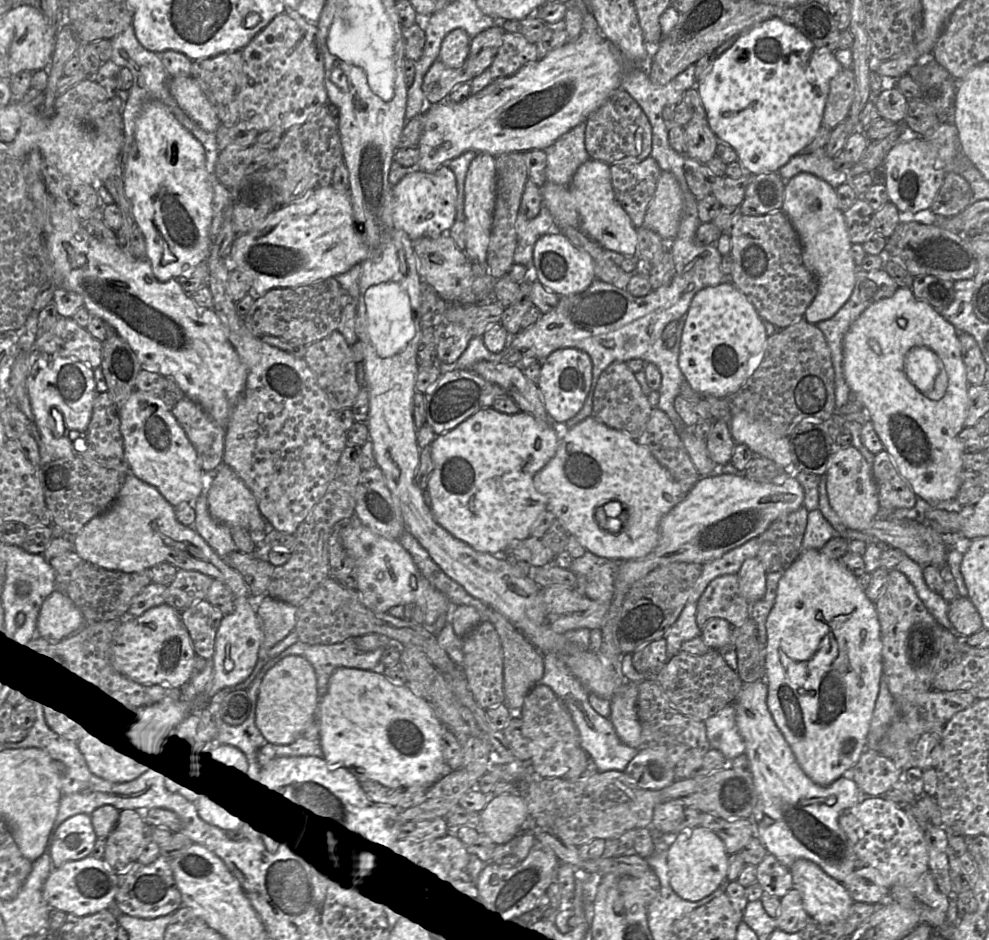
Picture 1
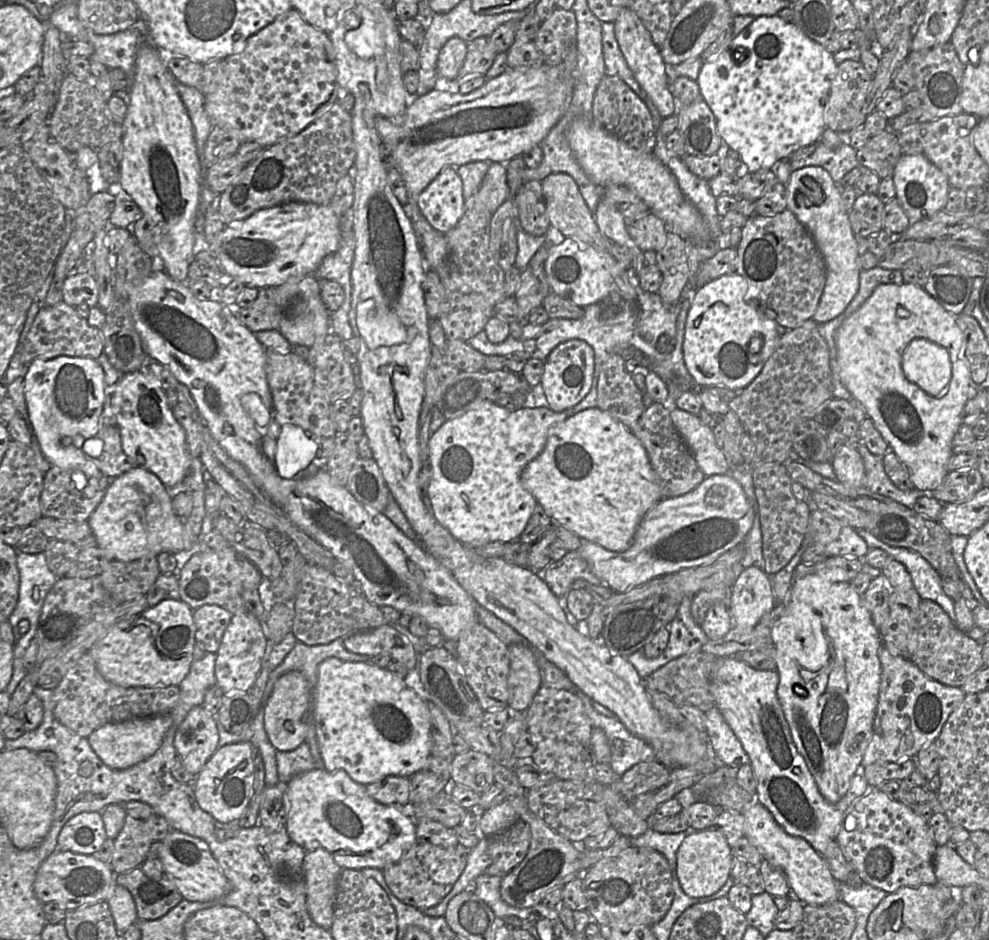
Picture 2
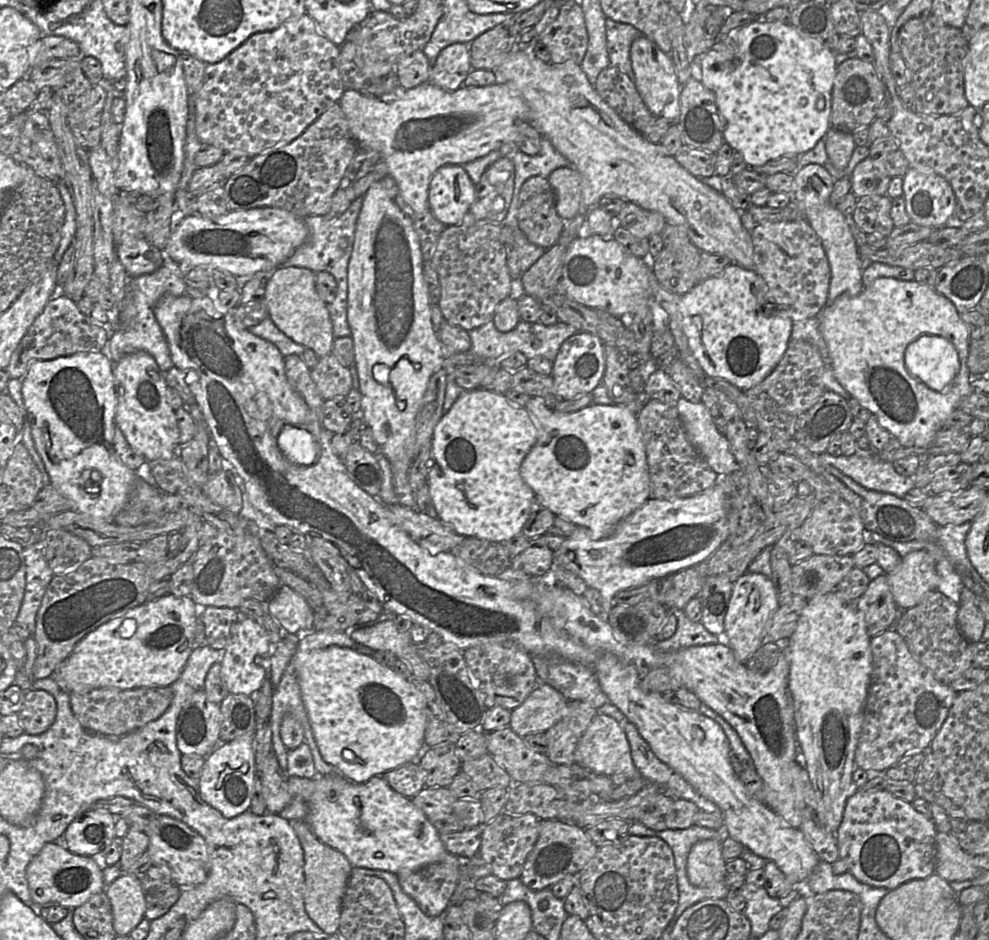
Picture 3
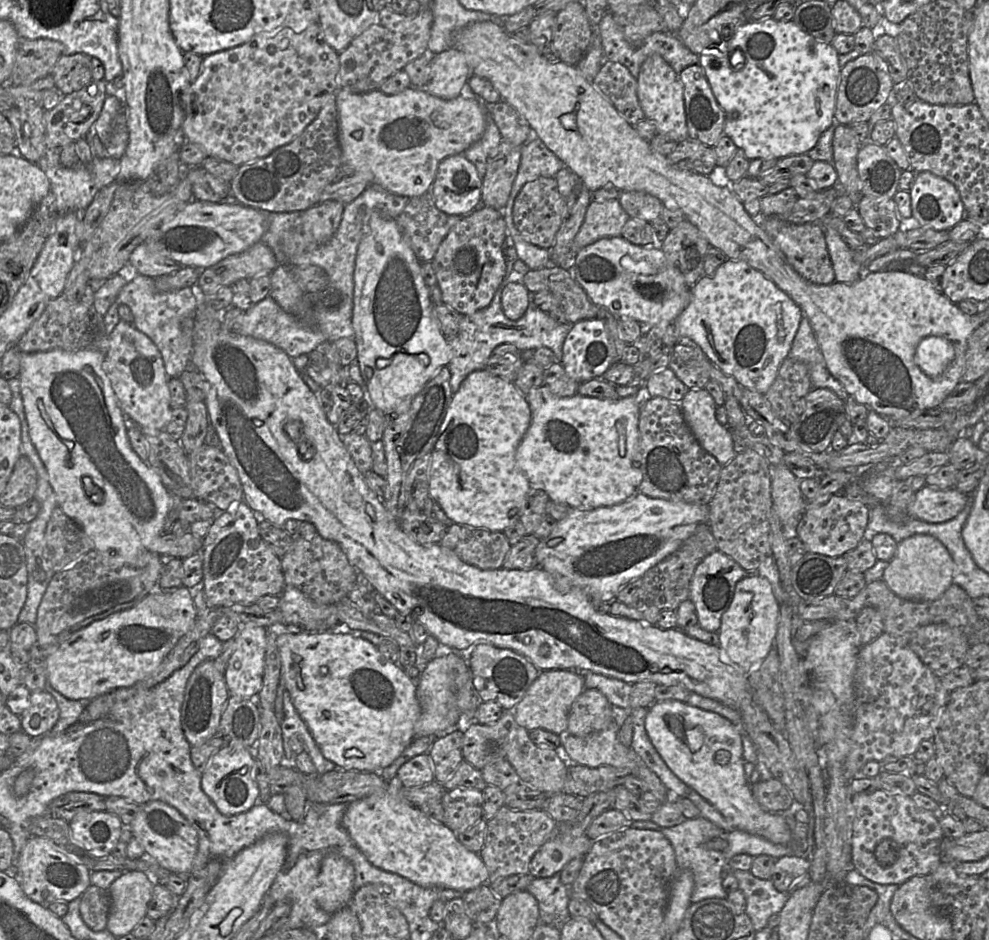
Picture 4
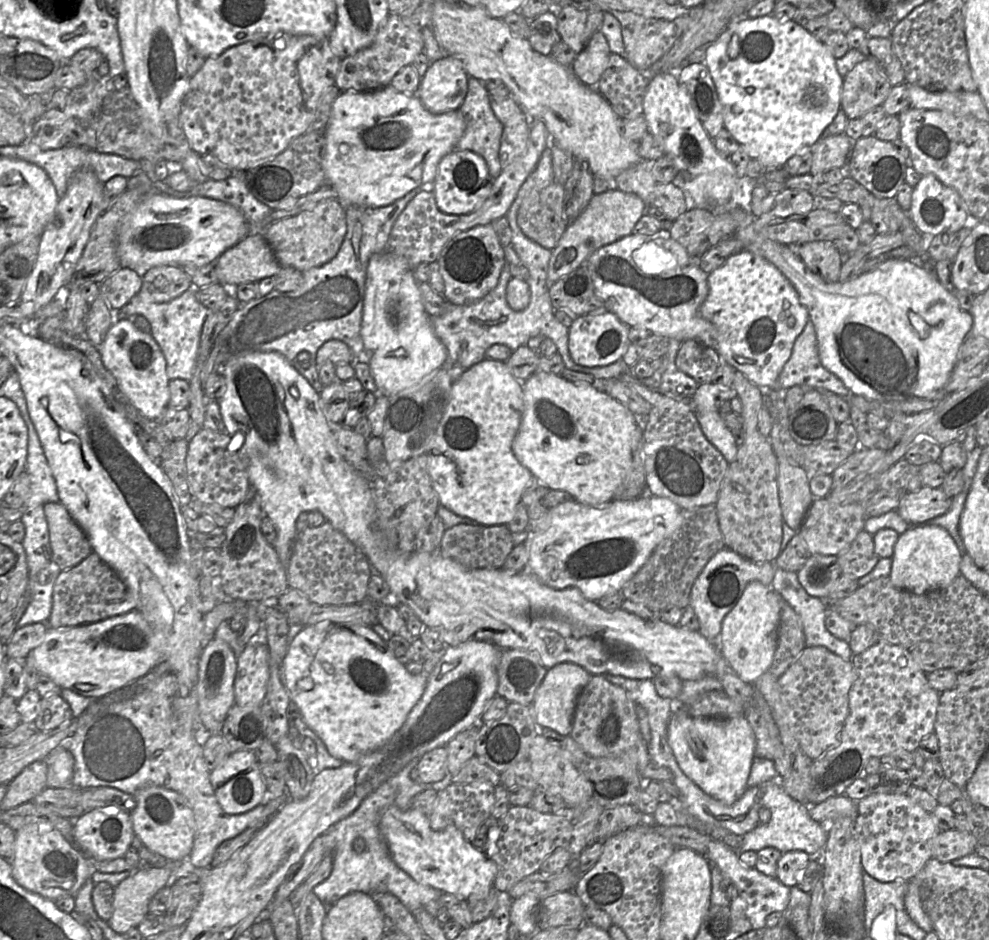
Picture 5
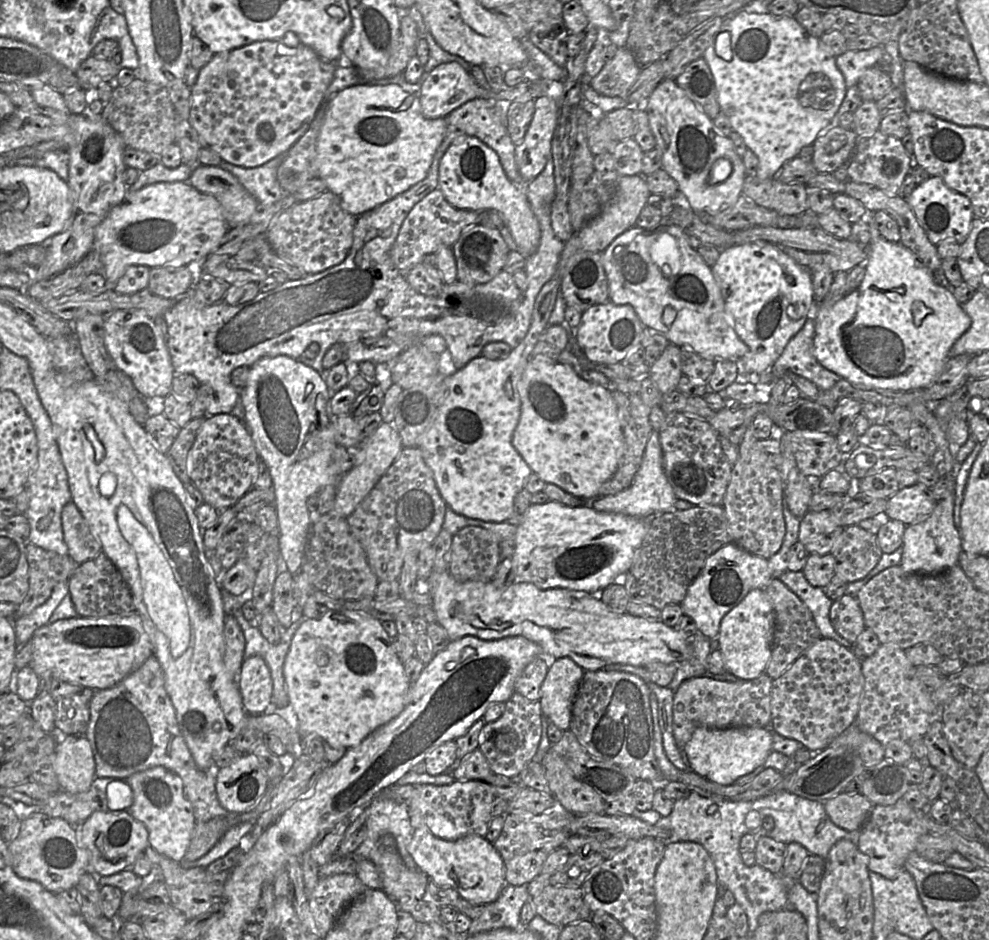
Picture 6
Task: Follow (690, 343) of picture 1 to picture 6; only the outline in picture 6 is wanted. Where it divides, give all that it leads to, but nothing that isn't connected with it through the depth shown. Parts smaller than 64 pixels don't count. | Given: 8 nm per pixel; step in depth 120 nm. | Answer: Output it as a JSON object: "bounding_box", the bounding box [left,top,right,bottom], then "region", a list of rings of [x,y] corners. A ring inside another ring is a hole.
{"bounding_box":[711,244,814,373],"region":[[[757,244],[733,245],[721,250],[720,257],[711,270],[721,290],[725,310],[733,317],[735,332],[748,347],[747,353],[736,360],[738,373],[762,373],[771,370],[788,341],[808,318],[814,300],[811,272],[776,247]]]}

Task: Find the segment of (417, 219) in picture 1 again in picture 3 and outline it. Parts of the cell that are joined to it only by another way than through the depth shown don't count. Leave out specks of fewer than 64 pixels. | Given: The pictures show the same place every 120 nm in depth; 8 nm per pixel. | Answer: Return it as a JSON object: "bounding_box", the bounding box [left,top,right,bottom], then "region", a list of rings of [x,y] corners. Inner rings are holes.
{"bounding_box":[430,165,475,226],"region":[[[463,165],[442,166],[430,182],[430,210],[445,226],[460,224],[474,202],[475,186]]]}

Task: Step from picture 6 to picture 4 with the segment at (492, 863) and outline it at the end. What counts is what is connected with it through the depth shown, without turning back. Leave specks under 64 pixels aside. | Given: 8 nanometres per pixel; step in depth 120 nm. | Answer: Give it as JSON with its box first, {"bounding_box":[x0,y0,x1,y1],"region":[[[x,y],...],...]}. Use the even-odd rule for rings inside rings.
{"bounding_box":[342,779,489,892],"region":[[[396,779],[388,780],[385,792],[373,794],[348,804],[342,824],[355,845],[371,864],[388,872],[396,873],[425,888],[450,888],[467,892],[488,883],[489,871],[479,853],[462,845],[457,835],[444,823],[432,820],[400,798],[400,785]]]}

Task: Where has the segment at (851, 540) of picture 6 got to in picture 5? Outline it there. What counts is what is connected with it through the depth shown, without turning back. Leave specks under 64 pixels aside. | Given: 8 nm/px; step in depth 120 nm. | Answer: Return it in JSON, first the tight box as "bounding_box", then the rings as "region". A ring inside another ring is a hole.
{"bounding_box":[837,529,880,579],"region":[[[864,529],[837,558],[841,574],[852,575],[857,579],[869,573],[880,559],[874,550],[873,535]]]}

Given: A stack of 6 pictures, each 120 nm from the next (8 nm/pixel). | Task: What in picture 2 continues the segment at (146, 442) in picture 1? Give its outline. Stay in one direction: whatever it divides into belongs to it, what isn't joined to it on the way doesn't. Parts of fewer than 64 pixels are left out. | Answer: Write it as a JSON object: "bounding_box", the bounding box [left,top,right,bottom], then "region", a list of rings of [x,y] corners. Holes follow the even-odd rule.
{"bounding_box":[113,370,192,489],"region":[[[139,370],[122,375],[114,387],[113,411],[126,455],[136,467],[155,474],[167,489],[182,486],[192,457],[187,449],[185,431],[168,407],[160,382],[148,372]]]}

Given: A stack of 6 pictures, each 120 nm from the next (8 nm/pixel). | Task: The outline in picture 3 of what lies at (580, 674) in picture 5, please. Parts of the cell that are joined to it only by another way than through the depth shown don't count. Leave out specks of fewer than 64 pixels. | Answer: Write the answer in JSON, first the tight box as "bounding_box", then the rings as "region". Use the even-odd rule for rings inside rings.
{"bounding_box":[509,682,568,737],"region":[[[539,682],[523,703],[511,711],[509,727],[520,737],[545,732],[561,720],[568,700],[552,686]]]}

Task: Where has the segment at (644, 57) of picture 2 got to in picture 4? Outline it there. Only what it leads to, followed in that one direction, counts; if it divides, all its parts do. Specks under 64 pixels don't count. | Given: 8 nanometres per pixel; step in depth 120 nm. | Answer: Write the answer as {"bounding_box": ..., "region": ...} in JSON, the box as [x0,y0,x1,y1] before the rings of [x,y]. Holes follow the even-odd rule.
{"bounding_box":[637,54,688,143],"region":[[[659,54],[649,55],[642,63],[637,77],[637,96],[645,119],[656,126],[658,134],[677,143],[688,139],[682,83],[679,75]]]}

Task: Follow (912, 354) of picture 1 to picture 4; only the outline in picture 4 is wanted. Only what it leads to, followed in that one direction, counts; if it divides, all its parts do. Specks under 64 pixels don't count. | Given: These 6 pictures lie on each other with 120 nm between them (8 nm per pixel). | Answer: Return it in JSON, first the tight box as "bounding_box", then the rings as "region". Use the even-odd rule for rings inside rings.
{"bounding_box":[915,336,955,377],"region":[[[928,336],[921,340],[915,353],[915,362],[929,377],[940,377],[955,357],[953,344],[942,337]]]}

